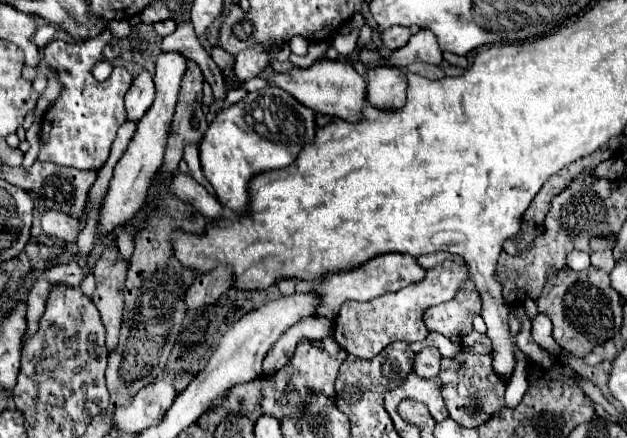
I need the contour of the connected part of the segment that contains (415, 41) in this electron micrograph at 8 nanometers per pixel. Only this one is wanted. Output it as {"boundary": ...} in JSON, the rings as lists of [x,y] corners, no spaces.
{"boundary":[[[422,29],[410,37],[404,49],[392,51],[386,59],[390,67],[406,67],[418,61],[438,65],[442,61],[442,51],[438,47],[438,39],[434,37],[434,33],[430,29]]]}

